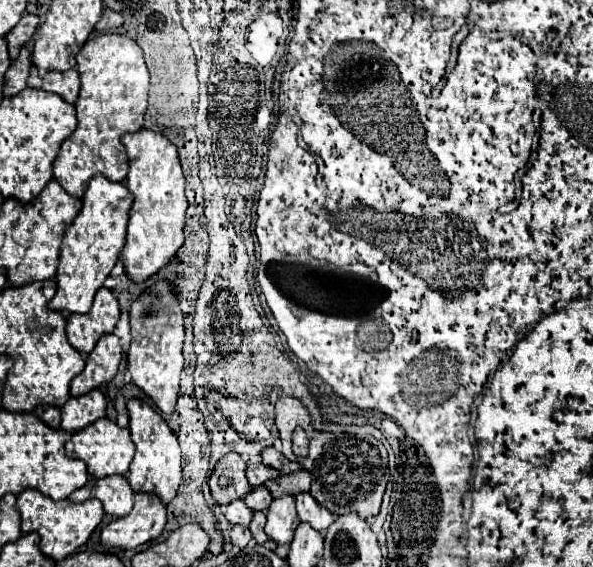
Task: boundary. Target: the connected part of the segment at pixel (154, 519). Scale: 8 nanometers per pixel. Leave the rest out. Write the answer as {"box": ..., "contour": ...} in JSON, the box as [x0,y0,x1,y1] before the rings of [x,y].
{"box":[101,494,165,550],"contour":[[[135,494],[135,506],[129,516],[117,518],[101,532],[101,544],[107,548],[133,550],[155,540],[165,526],[165,508],[153,494]]]}

